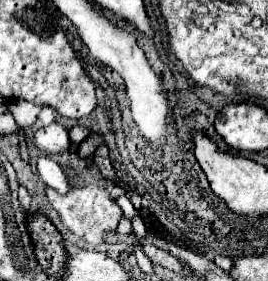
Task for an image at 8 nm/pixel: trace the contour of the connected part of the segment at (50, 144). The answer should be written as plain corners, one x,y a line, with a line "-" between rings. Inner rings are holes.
51,123
33,135
33,145
43,153
65,153
69,149
69,133
63,125

